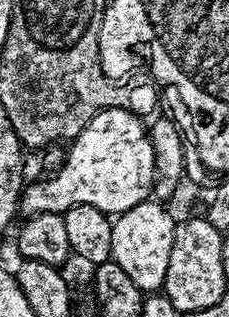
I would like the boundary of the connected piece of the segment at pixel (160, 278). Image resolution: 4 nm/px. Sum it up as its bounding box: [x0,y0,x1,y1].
[111,199,176,293]

